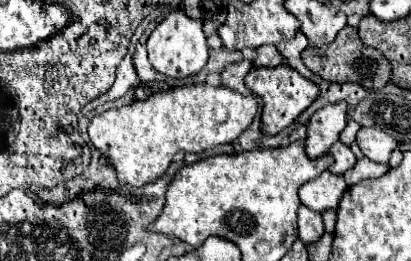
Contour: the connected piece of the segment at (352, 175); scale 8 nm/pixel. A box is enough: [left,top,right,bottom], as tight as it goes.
[344,158,388,186]

